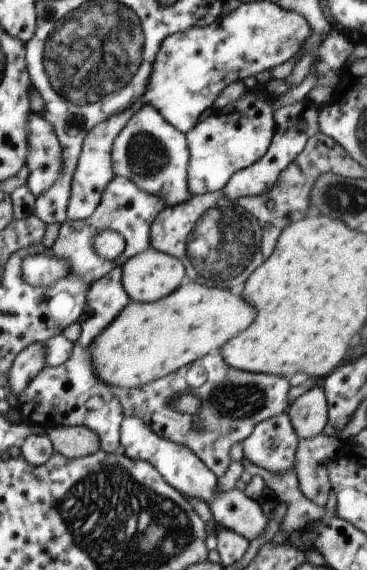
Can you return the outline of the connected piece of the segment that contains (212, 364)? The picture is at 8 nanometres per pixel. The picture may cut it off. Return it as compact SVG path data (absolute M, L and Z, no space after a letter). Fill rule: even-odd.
M212 351L150 384L127 390L111 388L110 393L118 399L123 417L135 416L153 434L185 445L213 476L219 478L229 466L228 450L233 444L246 440L262 420L286 413L291 405L288 402L290 387L283 377L233 370L222 361L219 353ZM182 392L196 394L202 400L197 414L186 415L168 407L168 402Z

